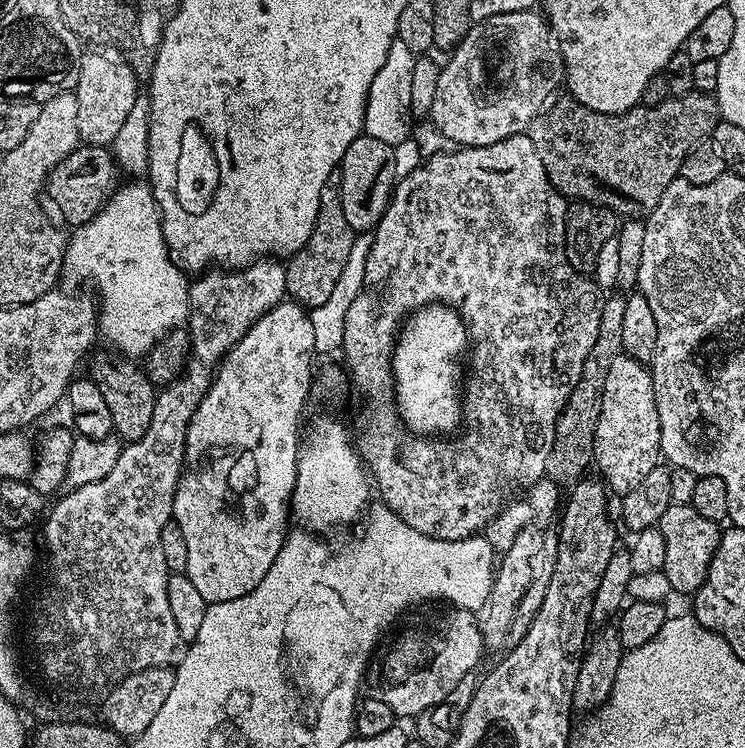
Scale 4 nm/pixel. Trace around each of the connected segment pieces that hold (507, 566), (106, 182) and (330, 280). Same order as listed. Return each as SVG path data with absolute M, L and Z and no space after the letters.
M539 526L526 527L520 534L506 544L504 557L499 557L495 567L496 577L490 590L490 598L478 609L480 632L484 635L485 649L503 649L509 643L511 623L514 622L518 606L526 594L527 587L538 578L536 567L544 556L544 532Z
M77 146L48 176L46 196L56 203L56 208L72 223L79 226L90 222L98 209L111 198L118 187L118 165L115 156L104 146Z
M339 171L332 172L322 185L322 198L318 198L318 218L314 222L314 230L310 230L310 238L287 261L286 293L295 303L311 310L327 302L338 283L342 269L346 267L346 258L350 258L350 246L354 246L357 233L352 232L342 211L342 178Z

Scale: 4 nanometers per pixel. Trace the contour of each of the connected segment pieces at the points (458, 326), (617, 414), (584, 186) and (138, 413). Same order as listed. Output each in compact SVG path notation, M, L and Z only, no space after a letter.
M427 304L425 308L420 308L417 312L412 313L407 320L404 321L397 337L396 346L392 349L392 377L396 383L396 408L400 412L400 416L408 425L409 431L419 434L425 438L431 437L433 434L448 434L452 427L459 425L462 420L462 368L460 372L460 355L464 352L464 347L469 347L468 328L464 324L464 320L459 312L454 308L449 308L446 304Z
M625 354L616 356L614 362L610 362L610 371L606 373L606 386L602 386L602 406L594 434L592 459L594 468L601 472L599 475L603 483L617 494L634 490L634 486L638 486L638 482L642 482L642 478L646 478L646 474L650 474L650 470L654 470L661 463L658 406L654 402L654 382L647 363L636 361L634 357Z
M688 90L681 100L676 99L670 98L649 108L637 106L628 112L621 112L618 116L595 112L571 98L557 99L551 107L541 111L530 129L532 141L538 150L538 158L542 158L542 166L546 166L550 182L559 190L561 196L611 210L617 217L647 217L648 213L654 210L654 206L658 206L662 194L666 194L666 186L670 186L670 182L679 177L680 167L688 151L694 145L709 139L721 121L720 107L716 105L715 95Z
M115 350L103 351L93 351L87 357L87 375L96 383L98 390L102 390L102 398L106 398L106 406L110 406L113 433L124 442L142 438L142 434L146 434L146 429L150 426L150 417L154 414L157 389L148 381L143 367L135 359L122 356Z

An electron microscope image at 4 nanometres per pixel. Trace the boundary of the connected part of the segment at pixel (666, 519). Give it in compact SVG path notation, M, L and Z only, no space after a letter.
M672 503L666 510L666 514L662 514L658 527L666 542L666 558L662 571L664 577L670 582L673 593L696 593L710 570L714 550L718 550L721 525L698 514L698 510L694 510L691 504Z

